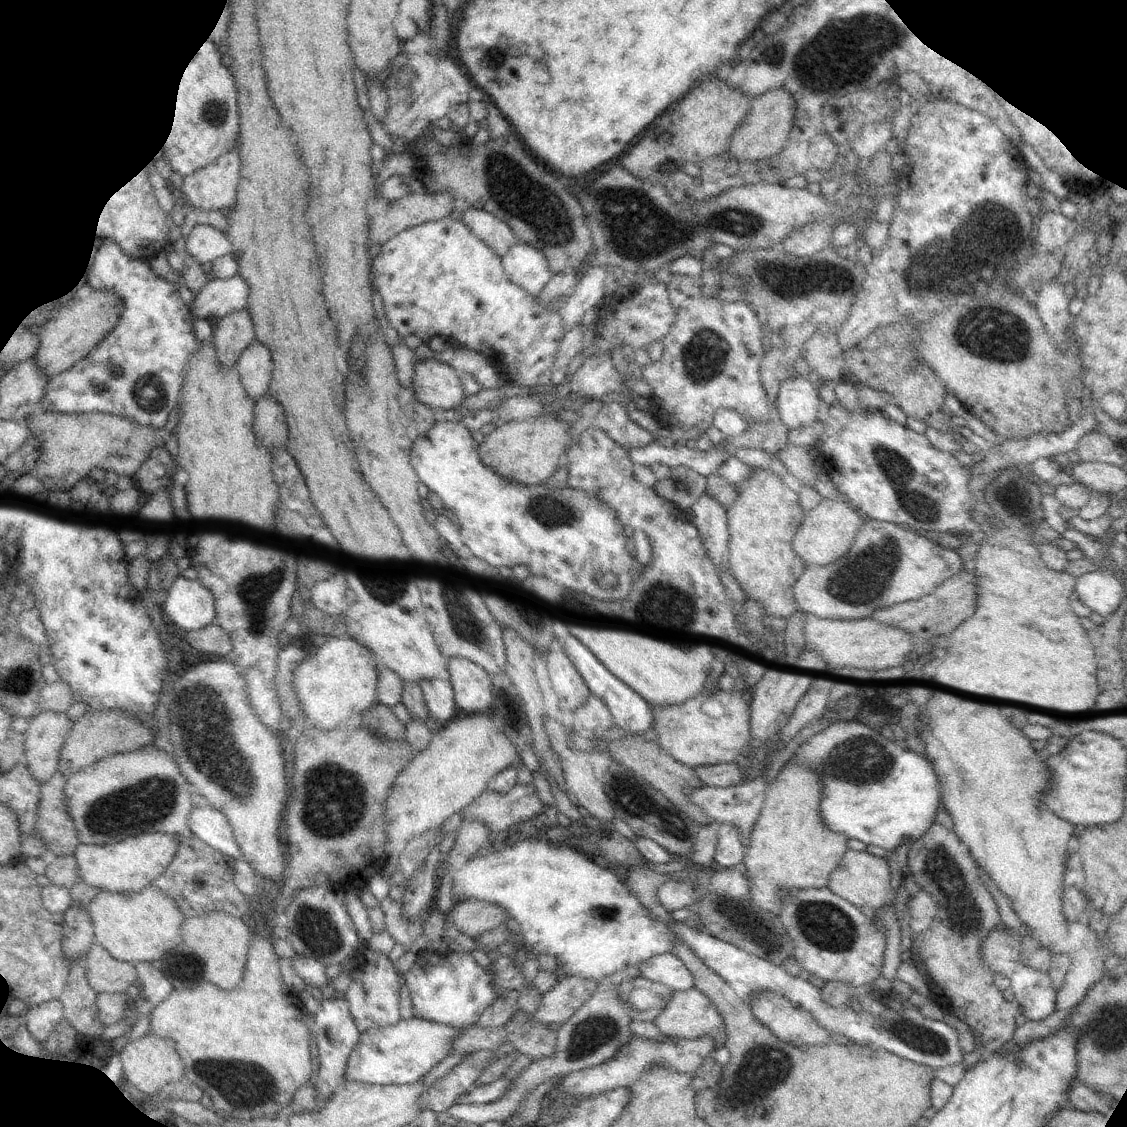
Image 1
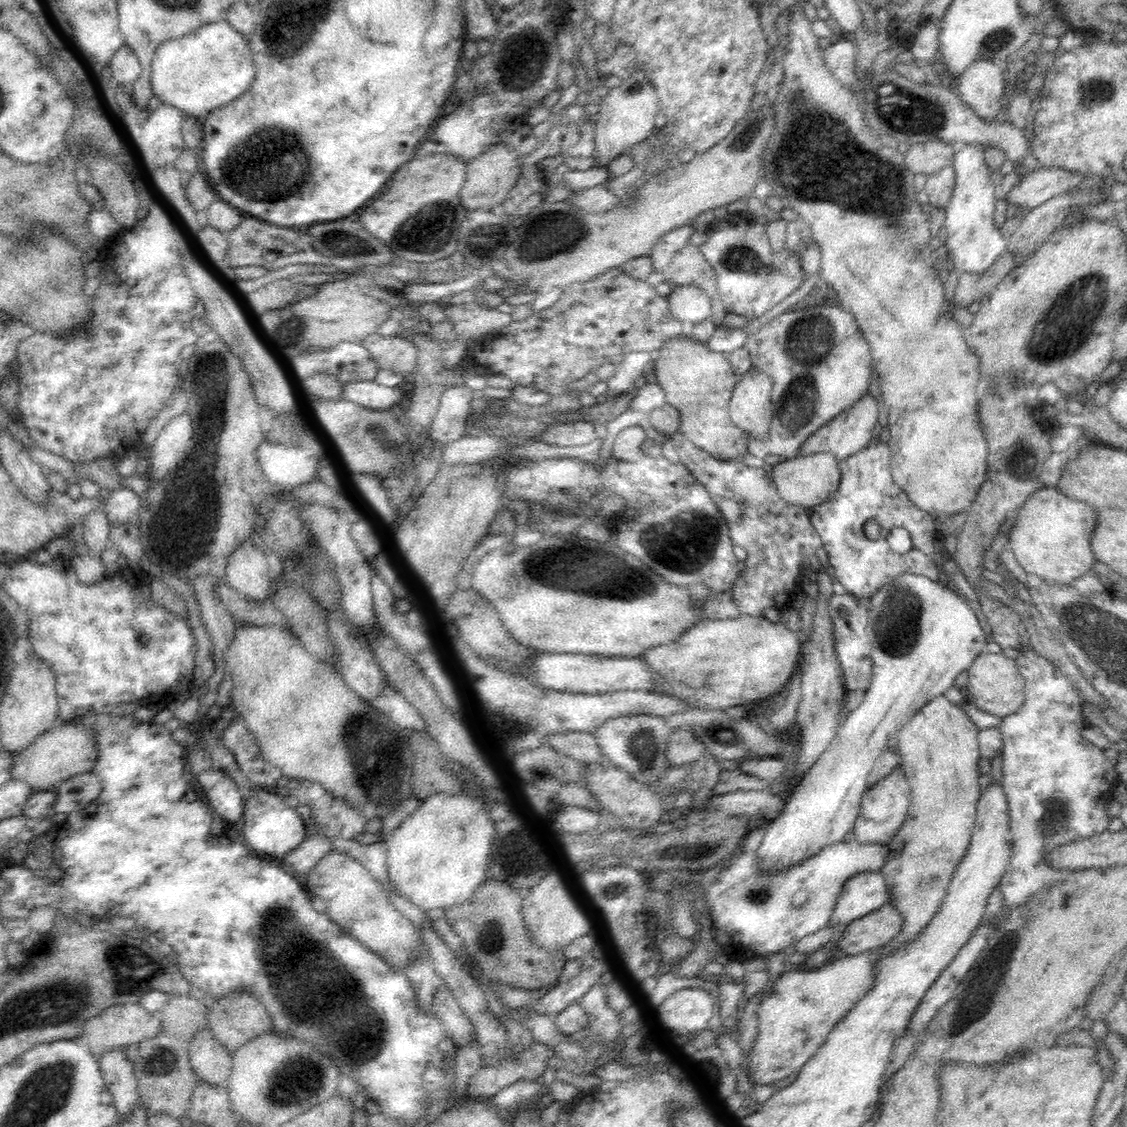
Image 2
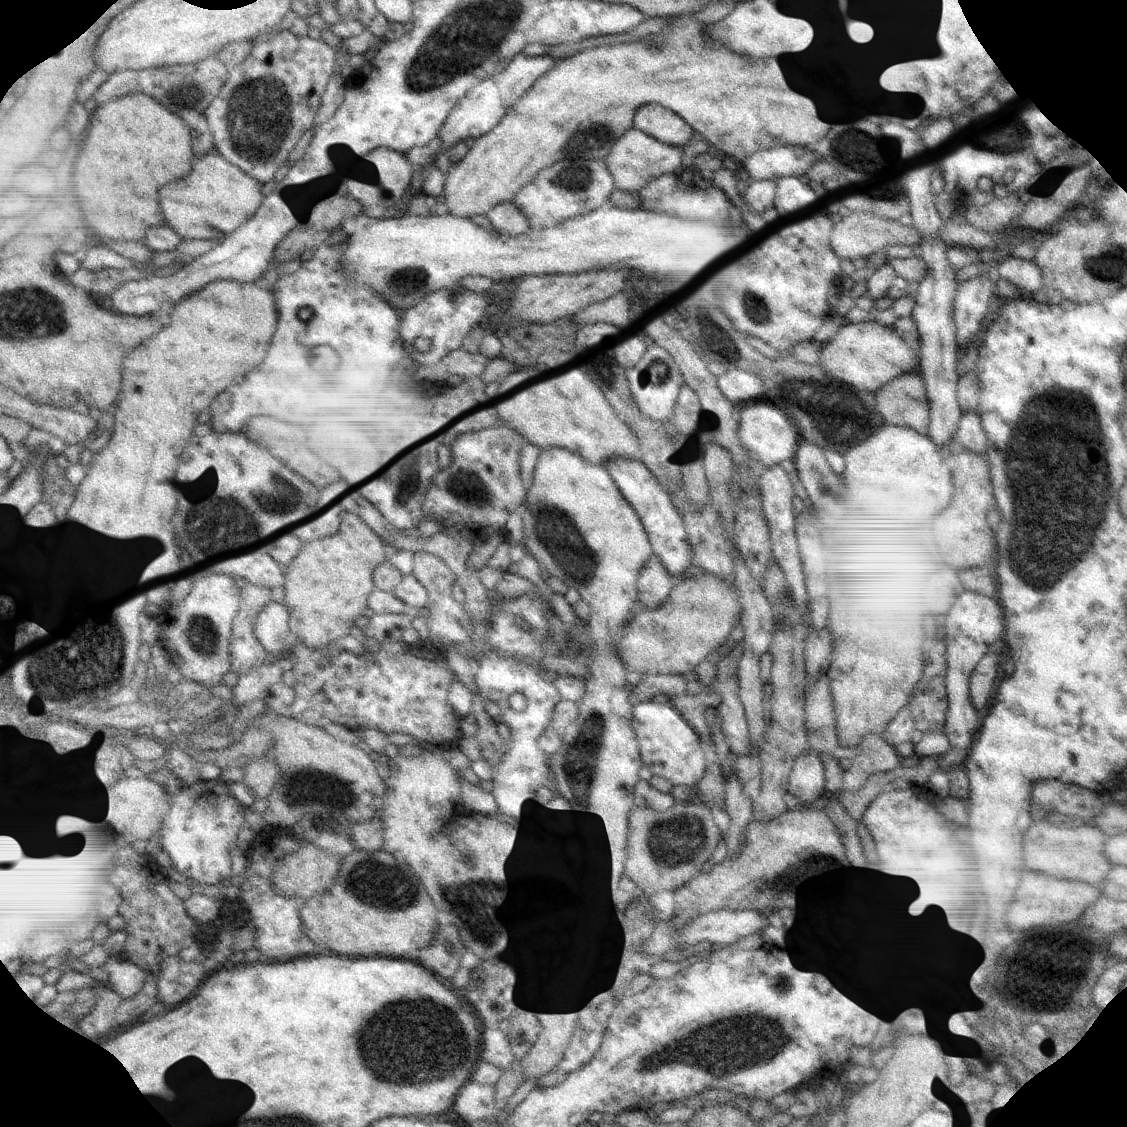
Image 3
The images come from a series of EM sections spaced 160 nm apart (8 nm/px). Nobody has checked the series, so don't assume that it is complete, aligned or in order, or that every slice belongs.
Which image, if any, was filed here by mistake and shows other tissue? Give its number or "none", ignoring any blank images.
none

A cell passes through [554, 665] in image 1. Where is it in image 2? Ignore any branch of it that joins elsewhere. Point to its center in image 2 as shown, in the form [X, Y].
[636, 744]

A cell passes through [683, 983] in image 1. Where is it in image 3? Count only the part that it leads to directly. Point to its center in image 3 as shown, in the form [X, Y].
[636, 158]

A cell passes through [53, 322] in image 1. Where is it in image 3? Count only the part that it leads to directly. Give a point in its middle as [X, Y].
[1040, 900]

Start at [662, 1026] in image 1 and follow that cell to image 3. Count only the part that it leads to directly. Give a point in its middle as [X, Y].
[656, 120]

